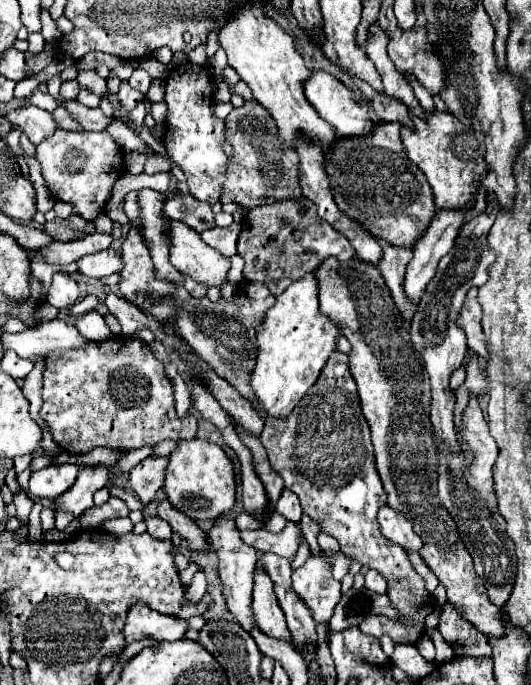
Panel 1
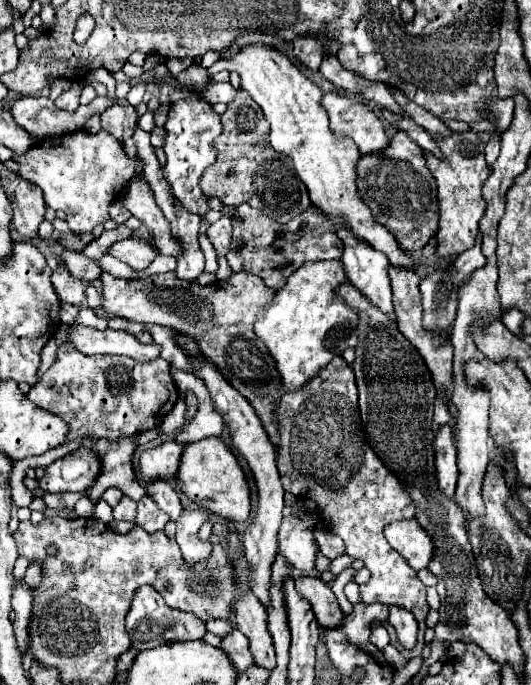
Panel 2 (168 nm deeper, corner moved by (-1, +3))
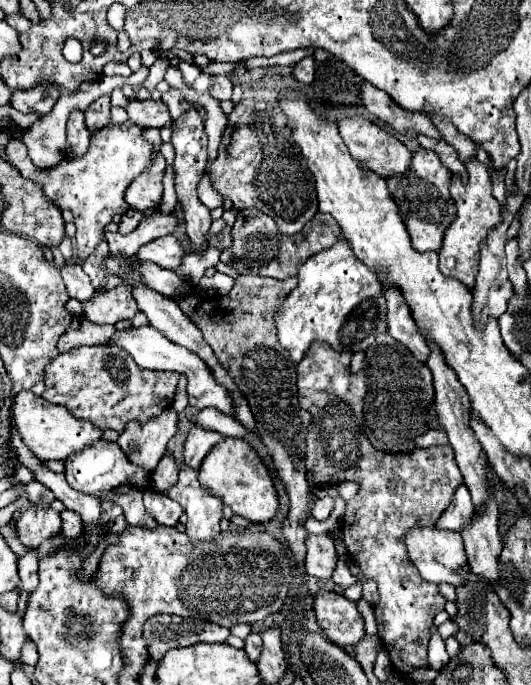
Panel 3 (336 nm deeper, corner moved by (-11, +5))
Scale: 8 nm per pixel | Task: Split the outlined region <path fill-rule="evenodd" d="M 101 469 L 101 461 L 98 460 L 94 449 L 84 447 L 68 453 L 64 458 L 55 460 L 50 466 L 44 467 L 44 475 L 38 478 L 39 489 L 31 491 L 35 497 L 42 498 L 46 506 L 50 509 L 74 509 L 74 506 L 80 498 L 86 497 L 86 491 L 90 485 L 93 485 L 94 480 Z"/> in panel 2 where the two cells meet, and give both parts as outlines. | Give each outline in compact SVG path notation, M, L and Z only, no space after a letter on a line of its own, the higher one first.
M80 447L44 467L44 475L37 480L38 486L40 490L51 494L82 492L93 485L99 469L101 461L94 449Z
M34 489L31 491L35 497L42 498L46 506L50 509L74 509L74 506L80 498L86 497L86 491L82 492L64 492L62 494L51 494L44 492L44 490Z

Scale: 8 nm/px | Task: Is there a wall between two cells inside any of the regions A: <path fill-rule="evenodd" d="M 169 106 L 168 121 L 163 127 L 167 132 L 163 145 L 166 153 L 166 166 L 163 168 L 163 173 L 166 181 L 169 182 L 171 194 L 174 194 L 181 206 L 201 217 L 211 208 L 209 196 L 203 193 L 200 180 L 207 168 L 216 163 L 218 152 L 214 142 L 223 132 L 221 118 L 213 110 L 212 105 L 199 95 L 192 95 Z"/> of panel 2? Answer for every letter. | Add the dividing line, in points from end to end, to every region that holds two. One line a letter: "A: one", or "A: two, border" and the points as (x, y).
A: one

